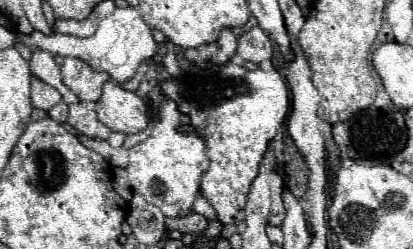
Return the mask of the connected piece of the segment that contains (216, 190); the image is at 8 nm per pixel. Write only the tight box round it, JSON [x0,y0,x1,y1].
[163,61,289,225]

